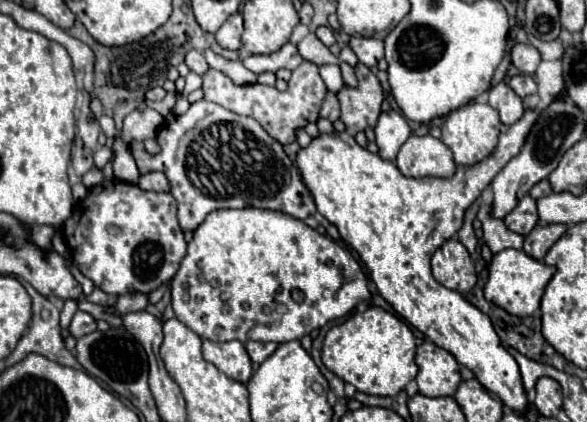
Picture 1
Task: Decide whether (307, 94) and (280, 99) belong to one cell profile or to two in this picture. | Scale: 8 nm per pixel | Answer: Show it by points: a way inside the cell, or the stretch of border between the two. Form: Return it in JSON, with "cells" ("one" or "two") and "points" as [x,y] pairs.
{"cells":"one","points":[[308,103]]}

